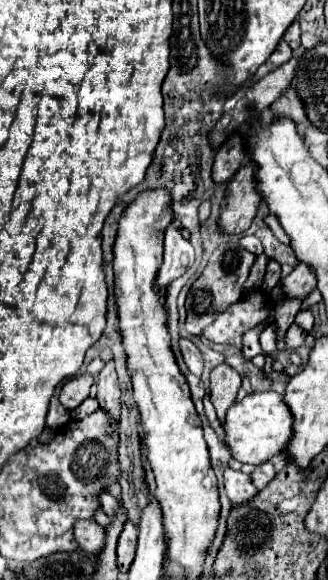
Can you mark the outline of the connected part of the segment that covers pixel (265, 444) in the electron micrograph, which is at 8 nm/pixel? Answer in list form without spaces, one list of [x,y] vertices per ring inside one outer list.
[[[254,392],[242,402],[234,404],[226,412],[226,446],[232,456],[242,464],[264,464],[272,456],[284,454],[288,442],[292,440],[292,412],[288,410],[284,396],[278,392]]]

